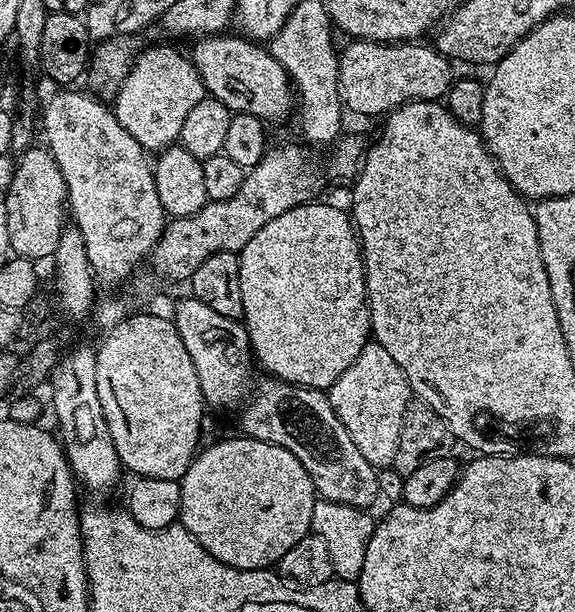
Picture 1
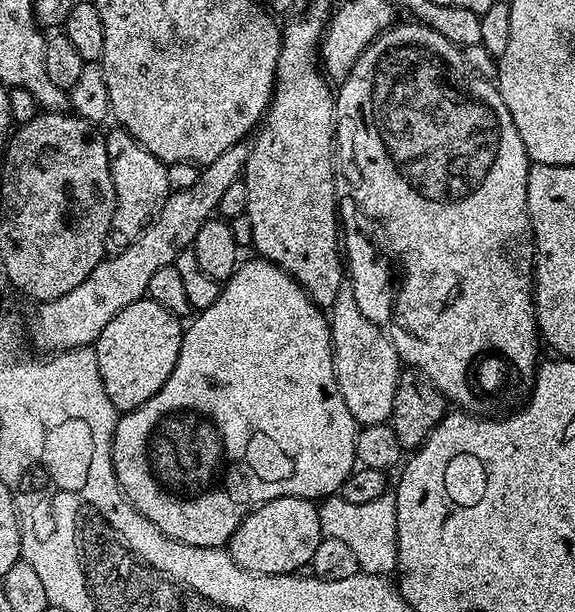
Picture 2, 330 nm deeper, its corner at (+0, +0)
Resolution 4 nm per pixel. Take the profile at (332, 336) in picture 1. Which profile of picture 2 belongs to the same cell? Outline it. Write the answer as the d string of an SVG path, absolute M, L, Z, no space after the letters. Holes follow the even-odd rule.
M263 258L248 260L239 265L228 277L214 306L199 309L196 321L183 329L184 341L178 354L178 362L166 378L162 390L154 394L142 406L123 413L117 419L116 429L112 435L112 461L120 490L128 501L162 534L190 546L203 548L224 548L228 540L238 530L240 523L246 519L249 511L258 504L265 504L274 498L297 496L303 500L319 502L329 496L337 495L346 482L353 468L357 467L354 442L358 425L350 414L346 402L340 393L336 381L336 371L332 361L332 326L329 317L312 302L304 287L290 274L286 274L278 265Z

